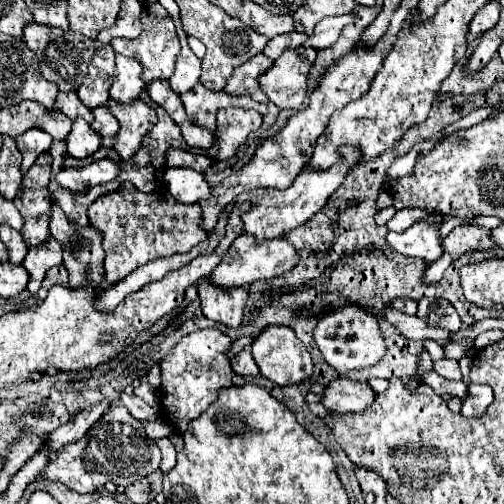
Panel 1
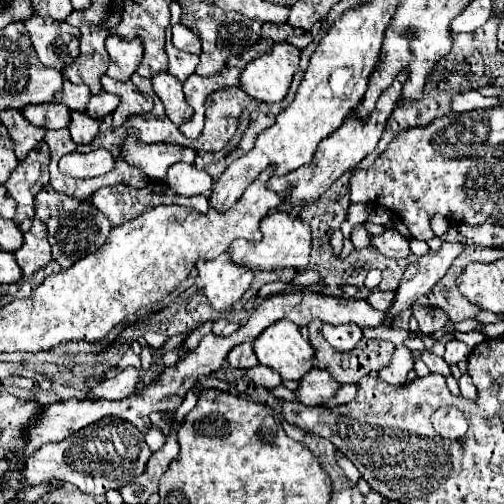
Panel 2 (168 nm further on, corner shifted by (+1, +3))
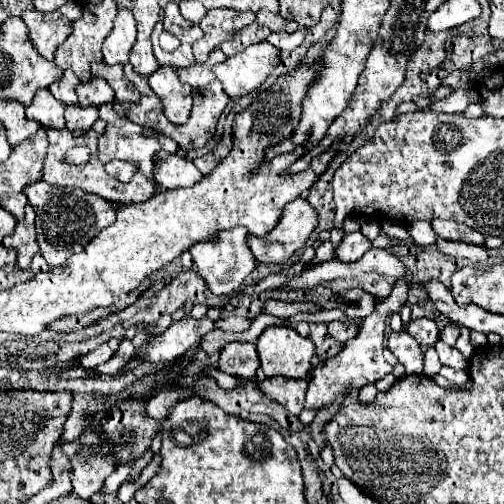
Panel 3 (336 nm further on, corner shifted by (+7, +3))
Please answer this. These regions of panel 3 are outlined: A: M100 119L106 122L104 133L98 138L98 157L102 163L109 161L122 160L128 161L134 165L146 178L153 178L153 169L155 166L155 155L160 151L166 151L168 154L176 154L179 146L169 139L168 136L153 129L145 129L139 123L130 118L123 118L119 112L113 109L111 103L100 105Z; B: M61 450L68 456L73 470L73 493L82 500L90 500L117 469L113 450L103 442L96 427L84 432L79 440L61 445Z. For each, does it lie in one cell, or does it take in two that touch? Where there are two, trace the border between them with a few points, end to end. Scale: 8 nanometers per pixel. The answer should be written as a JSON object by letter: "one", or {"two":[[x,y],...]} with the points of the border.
{"A":"one","B":"one"}

